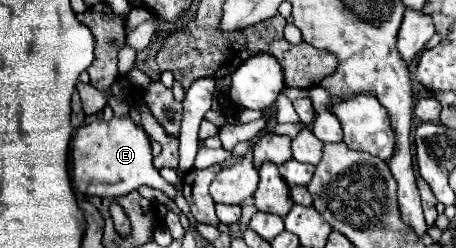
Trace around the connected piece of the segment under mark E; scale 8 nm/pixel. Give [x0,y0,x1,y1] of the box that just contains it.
[72,115,174,199]

